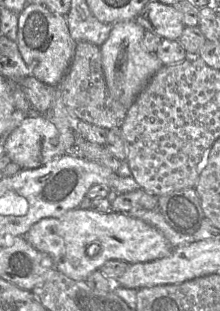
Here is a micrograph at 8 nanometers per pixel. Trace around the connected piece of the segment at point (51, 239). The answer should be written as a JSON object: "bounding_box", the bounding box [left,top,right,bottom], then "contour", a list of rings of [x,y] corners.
{"bounding_box":[25,207,173,281],"contour":[[[80,207],[68,210],[60,217],[39,220],[32,225],[25,238],[35,249],[51,256],[59,272],[78,281],[86,281],[92,272],[99,270],[108,260],[122,260],[128,264],[148,262],[169,255],[173,249],[159,230],[138,218],[121,212],[99,213]]]}

